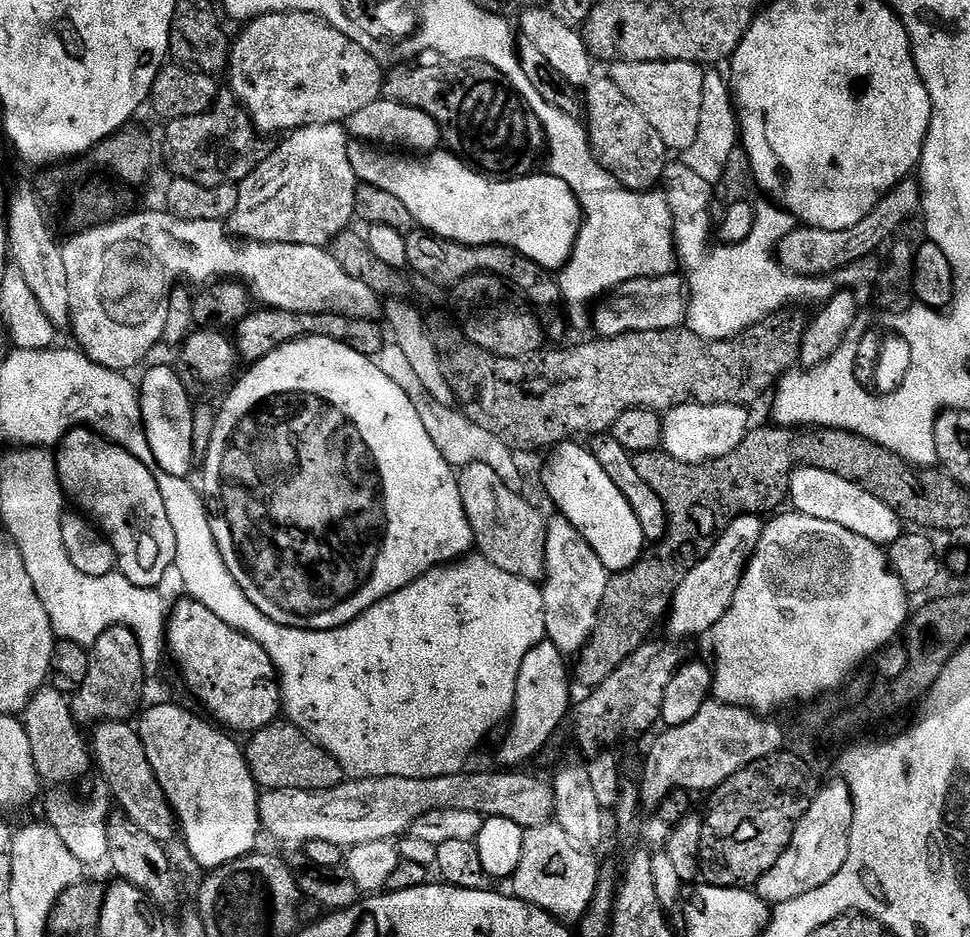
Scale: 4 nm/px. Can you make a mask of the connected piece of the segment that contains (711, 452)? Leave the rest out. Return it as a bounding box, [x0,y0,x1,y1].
[663,404,750,464]

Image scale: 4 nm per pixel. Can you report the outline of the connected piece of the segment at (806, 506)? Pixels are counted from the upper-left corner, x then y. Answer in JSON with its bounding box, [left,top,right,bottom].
[790,468,902,546]

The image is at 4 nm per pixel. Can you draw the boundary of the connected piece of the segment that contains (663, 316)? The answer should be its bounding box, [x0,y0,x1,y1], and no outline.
[594,274,689,338]

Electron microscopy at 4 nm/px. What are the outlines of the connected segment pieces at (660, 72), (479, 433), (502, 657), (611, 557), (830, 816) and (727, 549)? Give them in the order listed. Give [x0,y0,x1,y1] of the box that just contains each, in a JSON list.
[[610,60,705,154],[374,343,525,493],[272,554,545,780],[544,442,645,574],[754,782,854,906],[666,516,765,637]]

